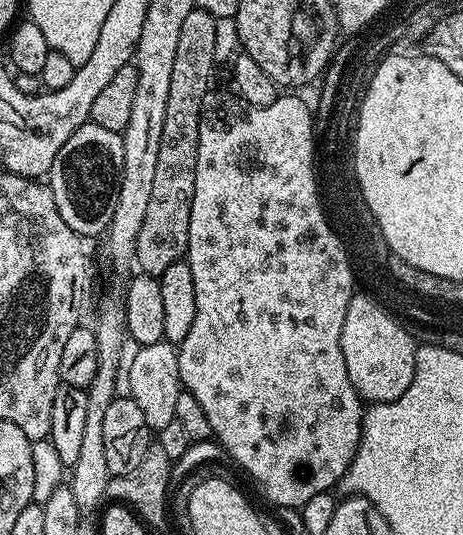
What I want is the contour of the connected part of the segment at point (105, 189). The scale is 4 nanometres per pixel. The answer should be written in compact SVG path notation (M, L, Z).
M86 122L56 153L48 176L48 186L60 209L60 217L83 237L101 236L112 221L118 200L118 181L124 169L124 145L119 132L100 129L100 125Z

